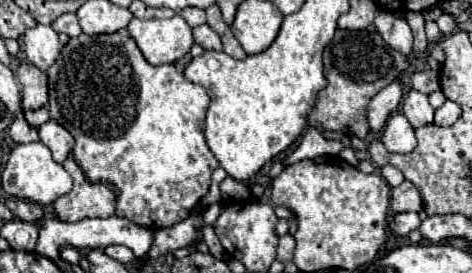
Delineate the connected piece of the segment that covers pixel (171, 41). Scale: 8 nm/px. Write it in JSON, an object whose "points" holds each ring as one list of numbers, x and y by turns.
{"points":[[173,16,167,20,133,18,127,30,137,42,145,60,153,66,177,62,179,58,189,54,191,46,195,44,191,26,187,26,181,16]]}

